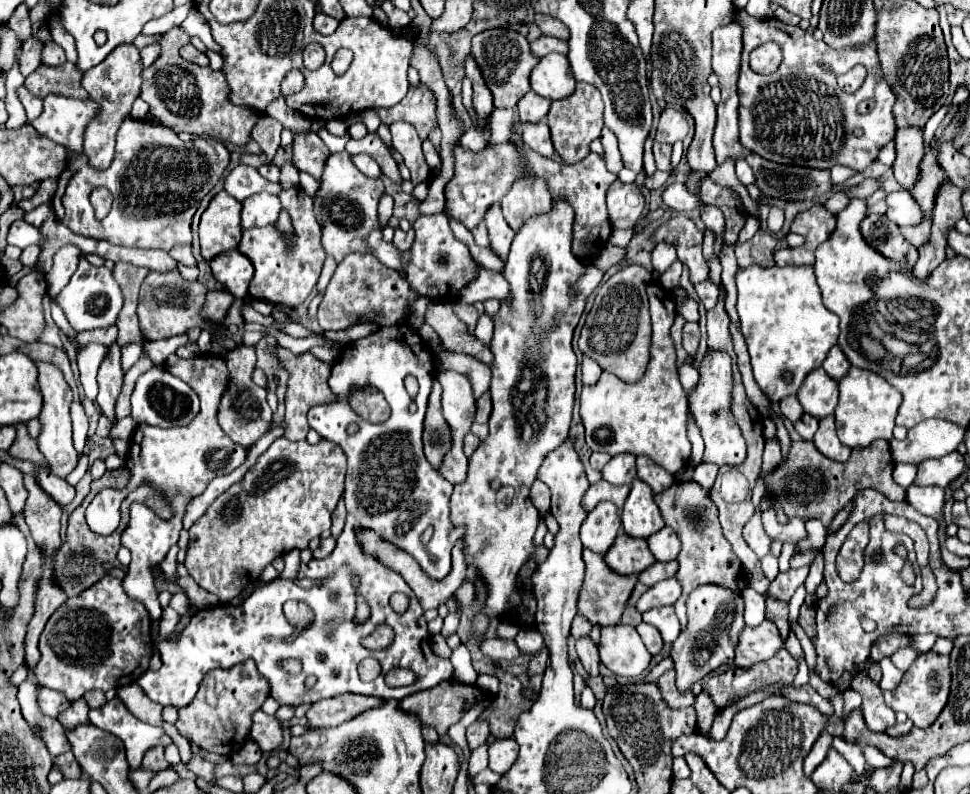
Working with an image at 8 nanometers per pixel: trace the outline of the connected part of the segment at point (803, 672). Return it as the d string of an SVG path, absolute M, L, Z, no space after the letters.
M805 659L798 663L798 672L792 685L796 688L800 688L809 683L809 669Z

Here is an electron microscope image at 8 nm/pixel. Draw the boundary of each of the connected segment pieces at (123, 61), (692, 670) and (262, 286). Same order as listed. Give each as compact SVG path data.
M121 45L115 51L111 51L109 57L105 57L105 61L101 61L97 67L91 67L89 71L83 73L81 85L89 91L89 99L99 105L99 113L95 119L87 123L83 137L83 155L89 157L89 165L97 169L109 167L115 153L117 127L125 117L129 117L133 101L139 97L141 71L143 71L143 63L139 57L139 49L135 45Z
M709 583L691 591L687 599L687 627L679 633L671 647L671 657L677 673L677 689L681 693L691 693L693 683L701 681L719 665L733 663L739 631L745 627L743 611L745 601L741 593L729 587L717 587L715 583Z
M287 189L279 195L279 199L283 201L283 207L291 217L293 233L297 235L293 255L289 255L285 239L281 239L281 231L277 231L275 225L245 229L239 243L239 251L245 253L255 267L255 275L249 285L249 295L253 299L263 299L273 305L285 305L295 309L311 295L321 275L325 251L321 247L321 225L313 215L313 201L301 189Z

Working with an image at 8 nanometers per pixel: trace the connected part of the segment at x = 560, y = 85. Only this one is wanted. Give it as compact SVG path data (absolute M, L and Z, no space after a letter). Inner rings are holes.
M561 53L545 55L531 73L531 89L547 99L565 99L575 91L575 79L569 77L569 59Z

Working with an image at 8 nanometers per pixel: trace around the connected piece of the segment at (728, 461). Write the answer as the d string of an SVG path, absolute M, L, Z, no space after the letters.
M707 349L705 359L701 361L701 377L697 387L689 393L689 409L701 431L705 441L705 457L703 461L715 463L719 467L741 465L745 461L745 439L741 435L739 425L731 413L731 393L733 393L733 373L731 373L731 357L725 351Z

